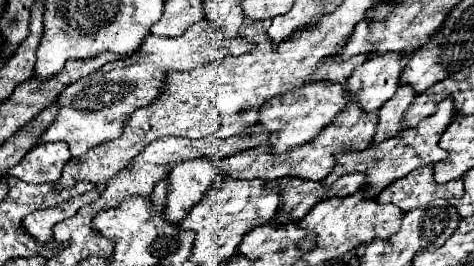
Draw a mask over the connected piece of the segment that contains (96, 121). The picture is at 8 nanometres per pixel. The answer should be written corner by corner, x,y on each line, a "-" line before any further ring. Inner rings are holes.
206,19
192,25
184,35
176,39
146,35
140,49
132,53
128,59
106,63
92,75
66,87
56,99
56,105
58,105
56,119
40,135
38,143
44,145
44,143
64,141
70,145
72,157
80,157
88,149
120,137
122,121
132,111
148,105
152,99
156,99
156,95
160,95
160,87
166,71
180,71
180,73
190,71
194,65
202,65
212,59
220,59
224,55
242,55
244,51
248,51
248,47
252,47
248,39
240,39
240,37
224,39
224,35
214,31
214,27
208,25

